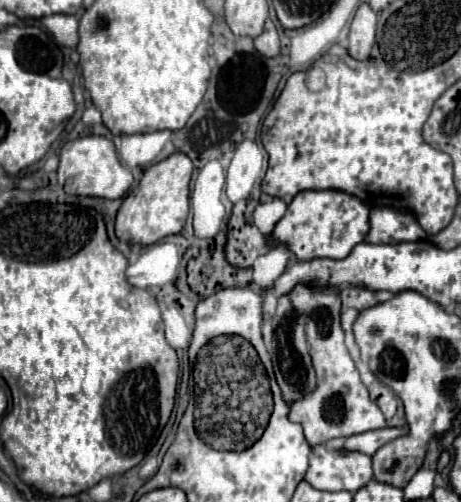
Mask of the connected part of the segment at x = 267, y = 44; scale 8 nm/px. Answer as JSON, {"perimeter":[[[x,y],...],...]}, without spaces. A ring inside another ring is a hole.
{"perimeter":[[[271,20],[265,22],[265,30],[255,38],[255,48],[263,56],[277,56],[279,54],[279,36]]]}

